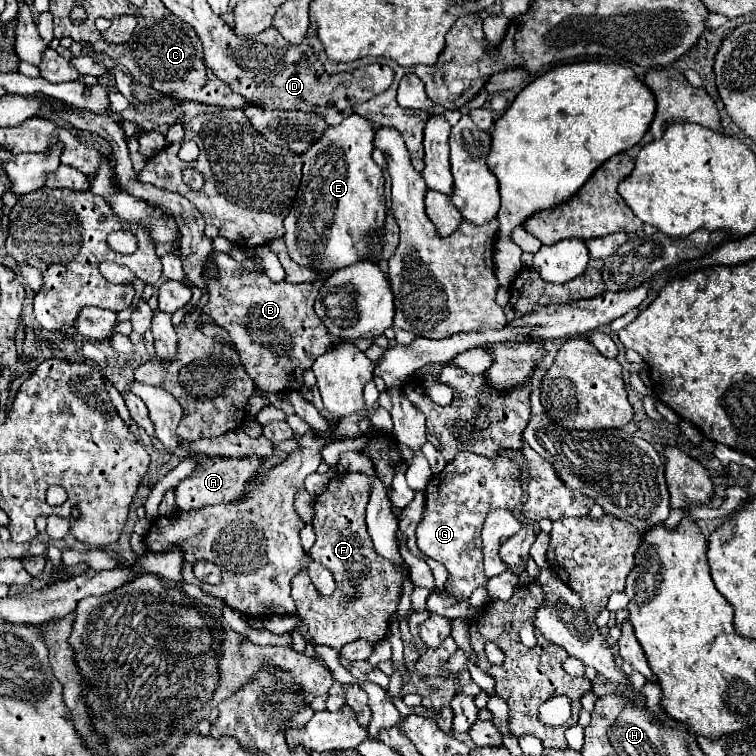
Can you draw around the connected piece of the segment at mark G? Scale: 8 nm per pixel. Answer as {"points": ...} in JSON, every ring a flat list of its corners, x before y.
{"points":[[460,452,440,474,430,478,426,486,426,508,416,528,416,536,420,552,446,566,448,594,458,600,468,600,478,586,486,584,480,540,482,522,492,508,514,510,520,502,522,482,518,480,518,466,506,456,490,460,486,456]]}

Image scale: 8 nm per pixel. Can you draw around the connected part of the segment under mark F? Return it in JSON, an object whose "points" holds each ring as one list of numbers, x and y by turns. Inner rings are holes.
{"points":[[362,472,338,474,330,480,328,488,320,496,316,496,316,502,314,502,314,522,312,522,312,526,314,526,316,542,312,546,312,560,316,560,316,562,328,566,328,570,332,570,332,574,336,578,334,594,322,596,314,588,314,584,310,582,306,572,296,574,294,580,292,580,292,598,296,602,298,616,302,618,302,622,308,628,310,638,314,640,314,644,326,644,326,646,332,646,338,652,344,644,354,642,358,638,364,638,372,644,386,638,388,620,398,608,398,596,402,592,402,576,408,576,408,572,402,572,402,568,390,564,390,560,382,560,382,556,378,556,374,552,370,534,366,532,366,522,364,522,364,508,366,508,366,502,368,502,368,486,370,486,370,478],[354,592,358,594,358,600,346,602,346,606,342,606,344,596,350,596]]}

